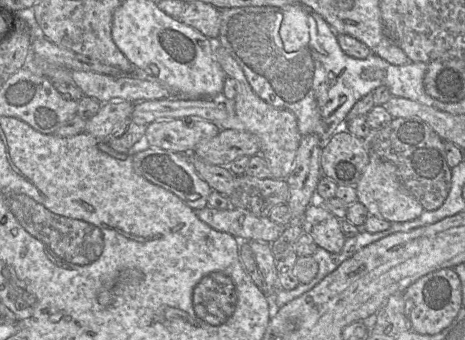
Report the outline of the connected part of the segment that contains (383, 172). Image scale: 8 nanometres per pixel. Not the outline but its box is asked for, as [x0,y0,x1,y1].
[355,156,424,223]

